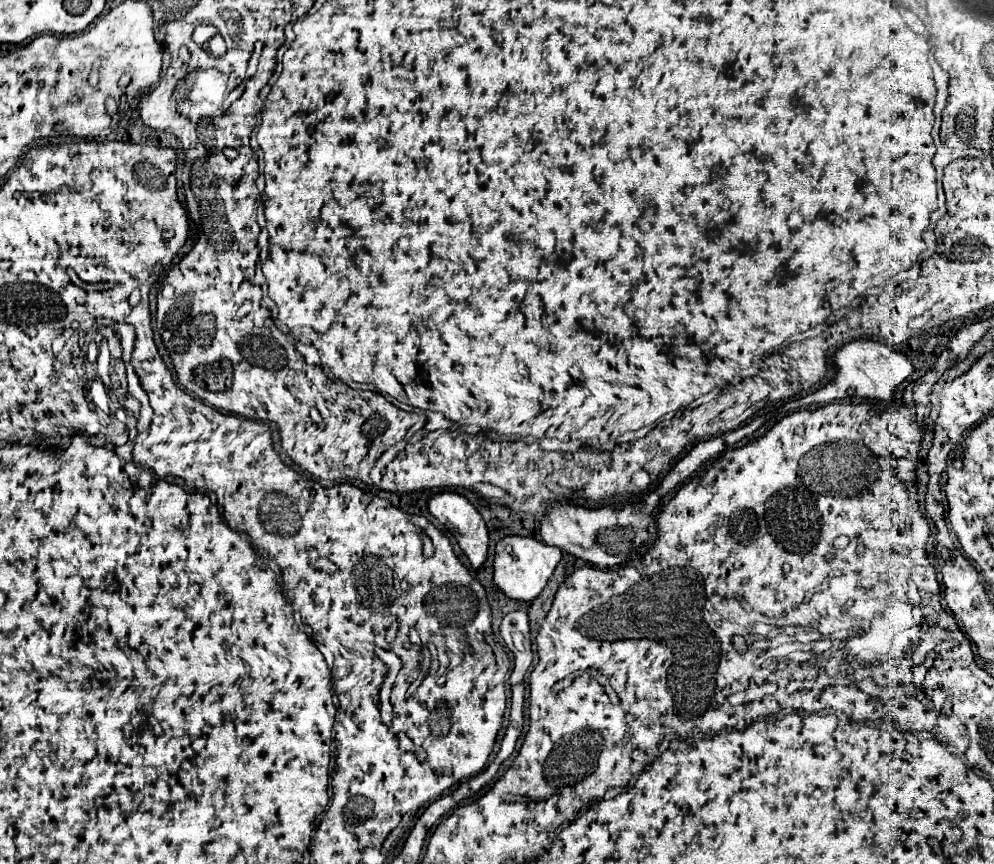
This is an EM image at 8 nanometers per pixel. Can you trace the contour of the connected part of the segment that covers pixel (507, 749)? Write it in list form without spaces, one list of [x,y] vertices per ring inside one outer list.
[[[510,734],[510,736],[506,736],[506,738],[504,738],[502,748],[500,748],[500,752],[496,754],[496,756],[498,756],[498,760],[506,760],[506,758],[514,752],[514,746],[516,746],[518,736],[520,736],[520,734]]]

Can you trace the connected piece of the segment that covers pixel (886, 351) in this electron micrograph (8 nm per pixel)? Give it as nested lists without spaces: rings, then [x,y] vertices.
[[[852,340],[844,344],[836,354],[834,354],[834,364],[836,364],[836,378],[826,384],[824,388],[797,399],[787,401],[781,407],[781,411],[787,413],[805,408],[809,405],[822,405],[832,402],[832,400],[844,400],[848,396],[860,396],[860,398],[870,398],[870,400],[881,400],[890,402],[894,395],[894,390],[914,372],[910,360],[902,356],[900,352],[892,350],[884,342],[876,340]]]

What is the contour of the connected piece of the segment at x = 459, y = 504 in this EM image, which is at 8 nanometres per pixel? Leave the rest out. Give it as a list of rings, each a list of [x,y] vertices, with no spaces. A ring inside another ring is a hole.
[[[440,492],[434,494],[428,500],[428,510],[436,520],[444,520],[444,526],[452,532],[452,536],[458,540],[458,546],[462,548],[462,552],[468,556],[472,568],[480,568],[486,560],[486,552],[488,552],[488,528],[486,522],[482,520],[482,516],[478,514],[478,510],[460,494],[454,492]]]

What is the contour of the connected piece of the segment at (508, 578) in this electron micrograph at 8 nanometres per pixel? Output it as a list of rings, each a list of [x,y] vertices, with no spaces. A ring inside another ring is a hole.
[[[506,536],[496,544],[494,556],[494,582],[512,600],[534,600],[546,586],[548,578],[552,576],[556,564],[560,562],[562,552],[554,546],[546,546],[534,538],[524,536]],[[508,546],[512,548],[514,556],[508,554]]]

